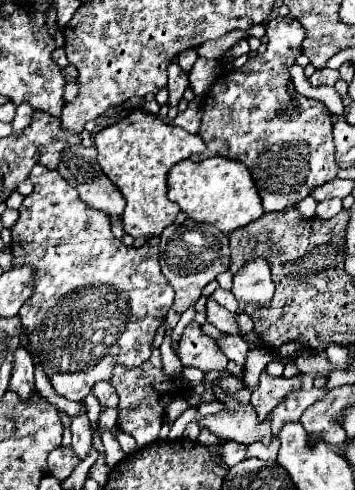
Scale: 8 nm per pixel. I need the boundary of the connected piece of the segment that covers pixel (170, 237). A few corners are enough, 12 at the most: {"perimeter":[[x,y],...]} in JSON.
{"perimeter":[[187,218],[163,230],[161,270],[183,314],[229,268],[229,238]]}

